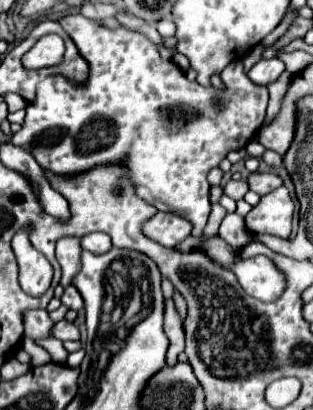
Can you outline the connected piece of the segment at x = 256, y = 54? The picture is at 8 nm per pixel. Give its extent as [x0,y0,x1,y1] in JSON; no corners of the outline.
[242,43,264,73]

